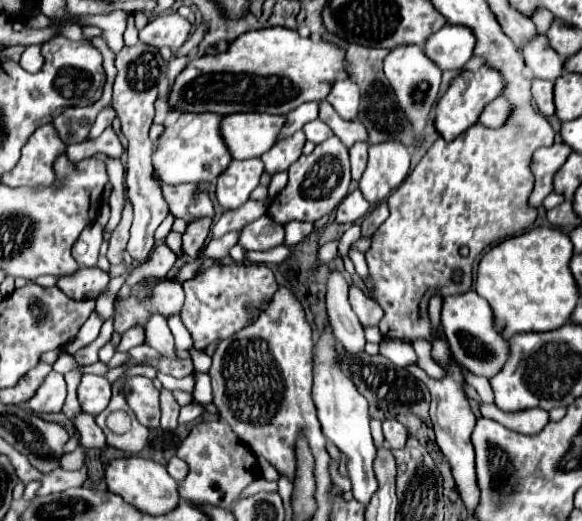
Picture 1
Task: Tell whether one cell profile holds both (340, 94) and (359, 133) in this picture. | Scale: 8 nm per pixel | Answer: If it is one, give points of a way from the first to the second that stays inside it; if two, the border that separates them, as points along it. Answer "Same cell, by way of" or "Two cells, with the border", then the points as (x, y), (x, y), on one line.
Two cells, with the border (326, 99), (334, 107), (334, 110), (344, 120), (357, 120)

